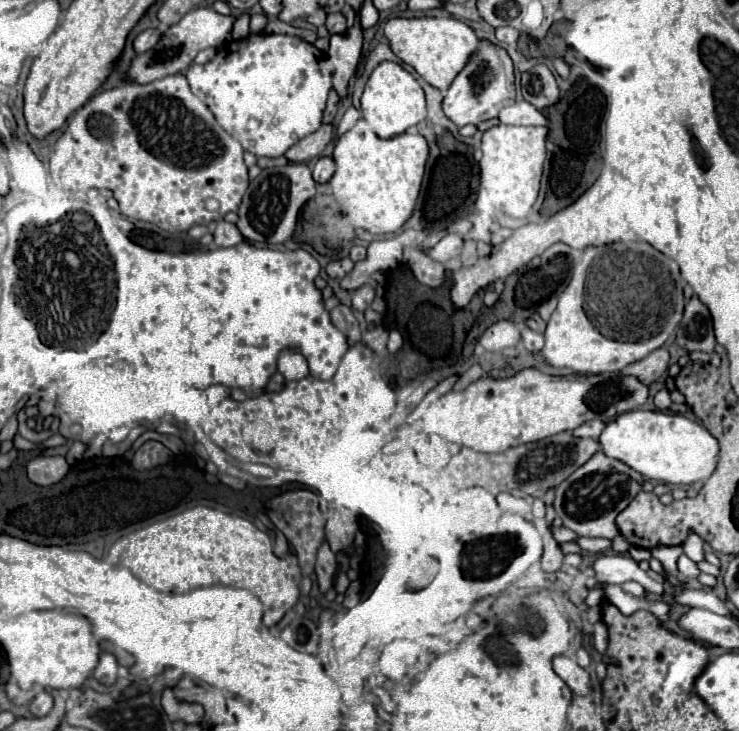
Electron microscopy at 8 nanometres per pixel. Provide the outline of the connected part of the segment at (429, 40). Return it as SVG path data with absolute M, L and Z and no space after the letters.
M391 18L385 24L385 38L397 58L409 64L425 82L437 90L447 90L453 76L465 66L465 60L475 52L479 38L457 18Z

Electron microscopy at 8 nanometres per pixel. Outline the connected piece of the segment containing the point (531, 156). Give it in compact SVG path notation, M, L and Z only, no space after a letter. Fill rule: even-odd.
M521 100L499 112L499 120L503 124L489 128L481 138L483 158L481 166L481 190L487 192L489 200L501 208L505 214L513 218L525 218L531 206L537 200L539 180L545 160L545 138L547 138L547 120L545 116L533 108L533 104ZM505 124L523 124L523 126L505 126Z

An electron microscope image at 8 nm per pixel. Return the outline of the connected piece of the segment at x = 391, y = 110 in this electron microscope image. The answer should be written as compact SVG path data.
M381 62L369 76L367 86L361 96L361 114L371 124L377 136L391 138L405 132L409 126L419 124L427 110L425 110L425 94L419 82L397 62Z

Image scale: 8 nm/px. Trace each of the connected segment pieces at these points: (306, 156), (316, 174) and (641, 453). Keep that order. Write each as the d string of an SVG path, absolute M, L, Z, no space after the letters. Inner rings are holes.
M321 126L317 132L305 136L295 146L291 146L285 152L285 158L289 162L307 162L307 160L311 162L311 160L317 160L325 152L329 142L331 142L331 126Z
M323 156L323 158L319 158L319 160L315 162L315 166L313 166L313 180L315 180L317 184L325 184L325 182L333 176L333 172L335 172L335 162L333 162L333 158Z
M633 410L617 416L605 426L599 442L607 456L629 464L647 480L657 480L669 486L707 480L715 472L719 456L719 442L703 424L661 410Z

